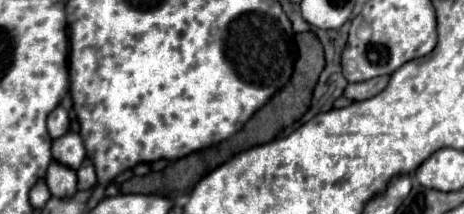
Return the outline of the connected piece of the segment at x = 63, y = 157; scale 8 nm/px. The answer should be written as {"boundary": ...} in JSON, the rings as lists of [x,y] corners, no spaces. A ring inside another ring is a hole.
{"boundary":[[[66,133],[64,137],[58,137],[56,141],[52,141],[52,157],[54,161],[70,169],[78,169],[86,157],[82,137],[76,133]]]}

